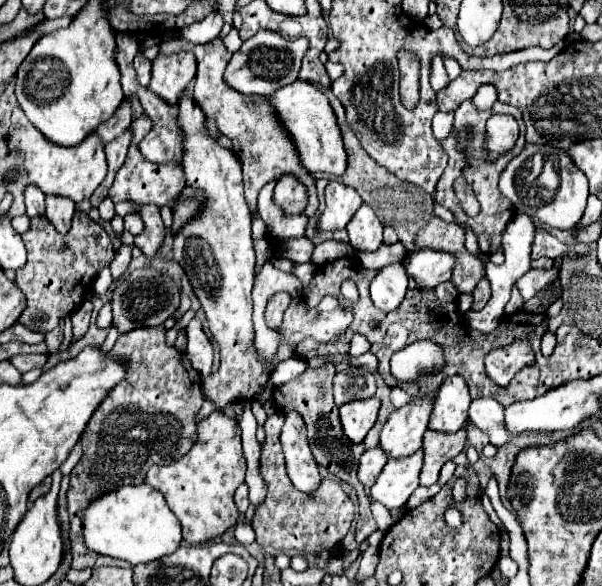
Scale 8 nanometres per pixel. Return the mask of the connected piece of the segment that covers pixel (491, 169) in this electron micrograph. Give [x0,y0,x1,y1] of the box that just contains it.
[435,100,525,254]

